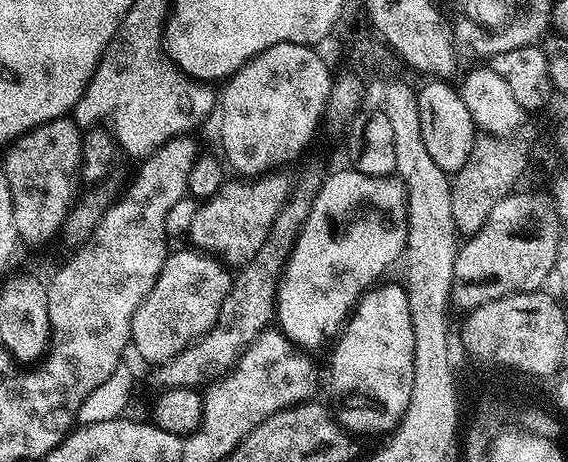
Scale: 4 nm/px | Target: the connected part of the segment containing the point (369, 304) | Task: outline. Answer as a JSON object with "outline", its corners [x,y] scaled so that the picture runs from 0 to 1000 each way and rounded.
{"outline":[[[681,613],[641,630],[588,742],[590,762],[583,768],[588,905],[620,944],[680,944],[706,911],[720,877],[720,851],[727,851],[731,732],[715,619]]]}

